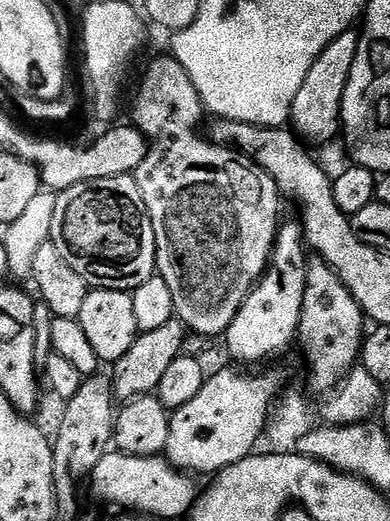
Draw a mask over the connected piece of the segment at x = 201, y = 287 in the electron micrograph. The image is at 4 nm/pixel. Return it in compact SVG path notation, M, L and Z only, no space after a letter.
M171 55L156 57L148 65L148 70L144 73L144 78L140 81L140 86L136 89L136 98L132 101L131 124L140 130L140 133L151 142L146 159L135 171L135 179L138 183L138 191L142 191L142 199L146 203L146 211L152 220L154 227L154 239L156 240L156 273L162 279L166 279L166 287L170 287L170 296L174 298L174 317L184 324L185 330L189 334L204 336L209 339L216 339L216 336L227 334L230 323L234 315L238 315L238 307L246 299L246 295L252 290L260 276L264 274L264 269L268 265L268 256L272 253L272 245L276 241L276 231L282 224L280 217L280 204L282 198L280 192L276 190L276 181L262 171L262 167L255 161L245 157L243 153L227 146L218 145L207 136L195 133L199 127L200 120L206 117L206 110L194 83L190 83L190 75L186 75L186 69L182 63L178 63Z

